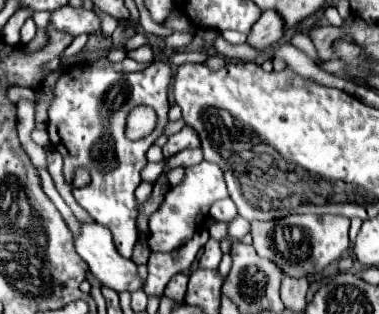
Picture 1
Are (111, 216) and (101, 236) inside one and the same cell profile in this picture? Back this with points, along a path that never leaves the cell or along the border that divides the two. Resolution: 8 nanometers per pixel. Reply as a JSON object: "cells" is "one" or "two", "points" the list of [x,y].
{"cells":"two","points":[[94,220],[97,223],[102,223],[103,225],[106,225],[111,230],[115,242],[115,247],[118,247],[119,253],[123,257],[130,259]]}

